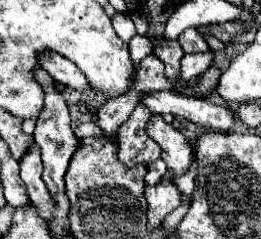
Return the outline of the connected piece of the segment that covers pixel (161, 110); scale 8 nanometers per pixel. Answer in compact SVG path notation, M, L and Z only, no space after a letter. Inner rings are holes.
M161 90L161 92L151 92L149 96L143 98L143 104L155 112L155 114L173 114L187 118L191 122L197 122L209 130L231 130L235 124L235 116L231 110L217 106L213 102L195 98L195 96L183 96L171 90Z

